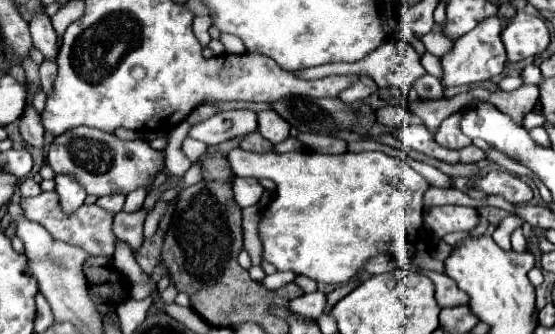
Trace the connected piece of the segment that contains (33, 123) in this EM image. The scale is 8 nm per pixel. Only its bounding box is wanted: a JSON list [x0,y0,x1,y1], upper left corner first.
[20,106,44,150]

